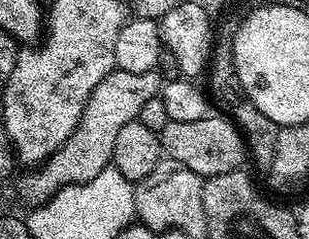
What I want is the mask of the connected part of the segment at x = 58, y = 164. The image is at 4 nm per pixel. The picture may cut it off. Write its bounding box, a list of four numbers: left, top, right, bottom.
[20,69,160,207]

